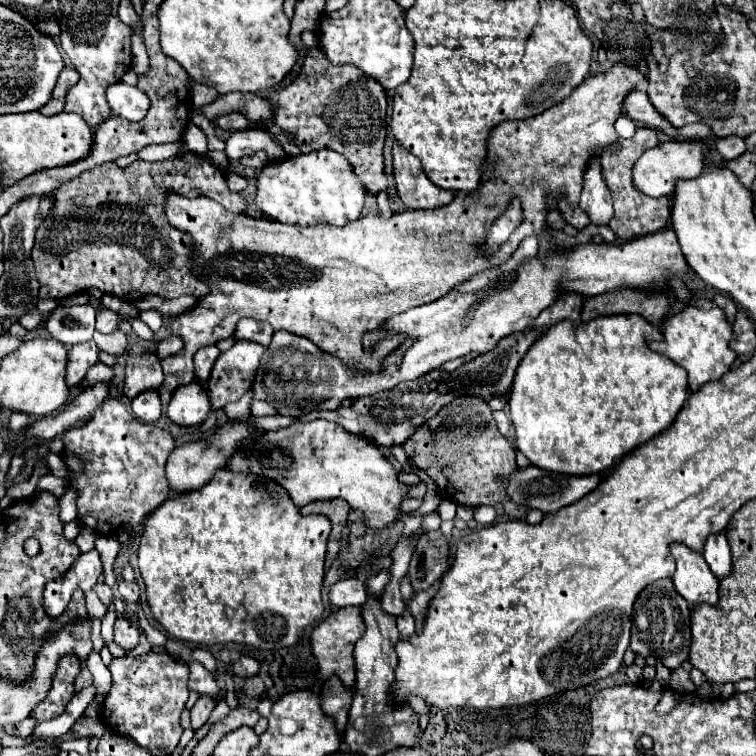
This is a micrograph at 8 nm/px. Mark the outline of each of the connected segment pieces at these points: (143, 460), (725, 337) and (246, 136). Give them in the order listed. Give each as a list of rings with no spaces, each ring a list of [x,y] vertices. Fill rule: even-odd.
[[[117,398],[105,400],[89,422],[65,432],[63,442],[65,442],[63,462],[69,468],[71,486],[77,488],[79,492],[77,520],[83,526],[97,530],[101,534],[115,532],[119,526],[127,522],[137,528],[149,512],[153,512],[159,504],[163,504],[169,498],[169,482],[165,480],[165,462],[175,448],[173,436],[167,430],[157,428],[155,424],[141,424],[137,418],[129,414],[129,410]]]
[[[693,296],[691,304],[687,304],[685,312],[665,318],[661,332],[665,336],[663,342],[651,342],[649,348],[673,360],[675,364],[683,366],[689,374],[689,388],[691,392],[697,390],[701,384],[719,380],[735,362],[737,354],[731,350],[729,342],[733,340],[733,328],[725,318],[725,312],[709,298]]]
[[[247,128],[243,132],[233,132],[225,144],[225,154],[231,162],[237,162],[243,156],[253,156],[259,150],[265,150],[269,160],[279,160],[287,156],[283,146],[269,134],[269,130],[263,128]]]

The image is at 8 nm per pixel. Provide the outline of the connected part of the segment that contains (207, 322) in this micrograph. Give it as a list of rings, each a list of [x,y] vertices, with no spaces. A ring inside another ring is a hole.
[[[617,62],[617,64],[611,66],[609,72],[599,72],[599,74],[589,76],[587,80],[583,80],[583,84],[579,84],[567,98],[563,98],[559,104],[547,108],[545,112],[541,112],[541,114],[537,114],[537,116],[533,116],[533,118],[505,120],[501,126],[497,126],[497,128],[491,132],[491,138],[489,138],[489,154],[487,154],[487,166],[485,166],[485,174],[483,174],[481,186],[479,186],[475,192],[459,192],[459,194],[455,196],[453,204],[449,206],[449,210],[447,210],[445,216],[439,216],[439,210],[427,210],[427,212],[425,212],[425,210],[403,210],[403,212],[399,212],[399,214],[393,214],[389,220],[383,218],[383,216],[379,216],[379,214],[375,214],[375,216],[361,216],[361,218],[357,218],[357,220],[345,224],[343,228],[325,228],[323,224],[317,224],[317,226],[313,226],[313,228],[301,228],[301,226],[281,224],[281,222],[277,222],[277,220],[253,218],[253,216],[245,216],[245,214],[231,214],[231,212],[227,212],[221,204],[217,204],[215,200],[209,200],[209,198],[191,198],[191,200],[189,200],[189,198],[177,196],[177,194],[169,194],[167,206],[165,206],[165,214],[167,214],[169,222],[171,222],[175,228],[179,228],[179,230],[183,230],[183,232],[187,232],[187,234],[193,236],[193,256],[191,256],[193,262],[195,262],[195,268],[193,268],[193,270],[195,270],[195,276],[197,276],[197,278],[201,278],[205,284],[209,284],[211,292],[197,304],[195,310],[189,310],[189,312],[185,312],[185,314],[181,314],[181,316],[177,316],[177,318],[171,320],[171,326],[169,326],[171,332],[173,332],[175,336],[181,336],[183,342],[185,342],[185,346],[183,346],[183,352],[181,352],[179,356],[173,356],[173,358],[169,356],[169,358],[163,358],[163,362],[161,362],[161,364],[163,364],[163,372],[165,372],[165,382],[163,382],[161,388],[159,388],[159,392],[161,392],[161,404],[167,406],[167,404],[169,404],[169,398],[171,398],[169,392],[173,392],[177,386],[189,384],[189,380],[193,380],[193,370],[191,370],[191,358],[193,358],[193,354],[195,354],[201,346],[215,344],[215,342],[221,340],[221,338],[229,338],[229,336],[233,334],[233,328],[237,326],[237,320],[241,320],[241,318],[245,318],[245,316],[247,316],[247,318],[253,318],[253,320],[269,322],[275,330],[287,330],[287,332],[293,332],[293,334],[297,334],[297,336],[309,338],[309,340],[311,340],[315,346],[319,346],[323,352],[327,352],[327,354],[339,358],[347,368],[353,368],[353,372],[377,372],[377,370],[381,368],[381,362],[385,360],[385,356],[389,356],[399,344],[403,344],[403,338],[401,338],[401,334],[395,334],[395,336],[389,336],[389,338],[381,338],[381,342],[373,348],[373,352],[371,352],[371,354],[365,354],[365,352],[363,352],[363,342],[361,342],[361,338],[363,338],[367,332],[381,330],[381,328],[383,328],[383,322],[389,320],[391,316],[401,314],[401,312],[407,312],[407,310],[413,308],[413,306],[421,306],[421,304],[433,302],[433,300],[445,296],[447,292],[451,292],[459,282],[465,282],[469,276],[473,276],[473,274],[477,274],[477,272],[481,272],[481,270],[487,270],[487,268],[501,266],[503,262],[507,262],[507,260],[513,256],[513,252],[517,250],[517,246],[521,244],[523,236],[537,236],[537,234],[541,234],[545,228],[549,228],[549,226],[547,226],[547,212],[549,212],[547,200],[549,200],[549,198],[551,198],[553,202],[557,202],[559,196],[563,196],[569,204],[573,204],[573,206],[579,204],[579,194],[581,194],[581,188],[583,188],[583,174],[585,174],[589,162],[591,162],[593,158],[597,158],[597,156],[601,154],[603,148],[607,148],[607,146],[611,146],[613,142],[619,140],[619,136],[617,136],[613,124],[615,124],[615,120],[617,120],[619,116],[623,116],[623,100],[625,100],[625,96],[627,96],[631,90],[635,90],[643,80],[645,80],[645,74],[639,72],[635,66],[627,66],[627,64]],[[515,198],[521,202],[523,220],[521,220],[521,224],[515,228],[511,240],[507,240],[501,248],[497,248],[495,254],[489,256],[489,254],[485,252],[485,248],[481,248],[481,244],[485,244],[483,240],[487,238],[487,232],[489,232],[491,224],[507,210],[507,206],[509,206]],[[455,206],[463,206],[463,212],[455,212],[455,210],[457,210]]]

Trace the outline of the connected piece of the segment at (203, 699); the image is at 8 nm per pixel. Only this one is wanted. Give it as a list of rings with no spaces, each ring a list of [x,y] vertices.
[[[199,696],[199,700],[191,708],[191,728],[199,730],[209,720],[209,714],[213,712],[213,708],[215,708],[215,702],[211,696]]]

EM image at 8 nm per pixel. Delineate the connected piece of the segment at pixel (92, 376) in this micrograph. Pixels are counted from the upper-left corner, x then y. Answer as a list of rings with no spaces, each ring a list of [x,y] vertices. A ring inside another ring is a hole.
[[[97,362],[93,368],[89,368],[87,376],[85,376],[85,382],[87,386],[93,386],[93,384],[99,384],[99,382],[113,382],[115,378],[115,370],[111,366],[105,366],[103,362]]]

